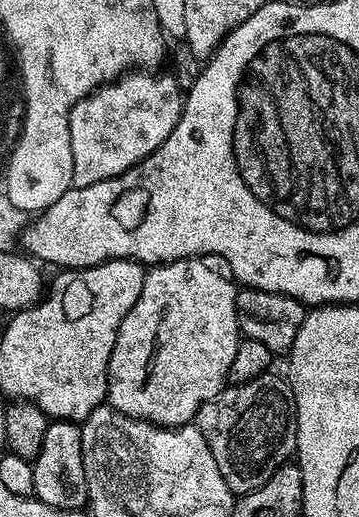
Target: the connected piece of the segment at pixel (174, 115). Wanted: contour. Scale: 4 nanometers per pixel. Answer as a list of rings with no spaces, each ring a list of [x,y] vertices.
[[[130,71],[120,79],[109,82],[88,93],[83,100],[75,103],[69,112],[71,127],[71,159],[73,160],[73,188],[91,187],[91,183],[110,181],[112,177],[123,175],[131,167],[140,165],[177,129],[181,118],[183,90],[177,86],[177,78],[172,72]]]

